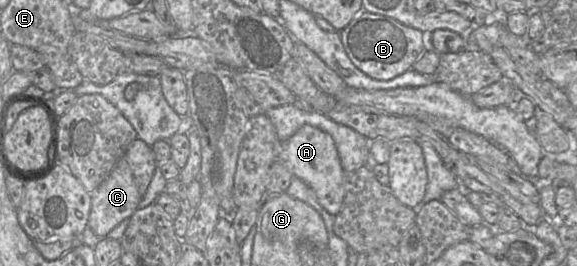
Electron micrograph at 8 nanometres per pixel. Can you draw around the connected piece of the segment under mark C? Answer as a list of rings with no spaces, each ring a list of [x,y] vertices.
[[[138,137],[127,147],[123,156],[118,160],[107,178],[91,193],[91,209],[88,227],[98,237],[106,237],[124,219],[130,218],[146,193],[158,163],[152,147]]]

